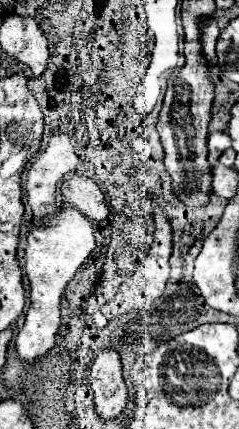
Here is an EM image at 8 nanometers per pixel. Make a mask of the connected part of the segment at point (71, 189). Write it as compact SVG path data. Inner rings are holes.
M71 177L63 181L61 193L65 201L69 201L75 209L79 209L89 221L103 221L109 215L109 207L105 213L105 197L101 189L89 177Z

